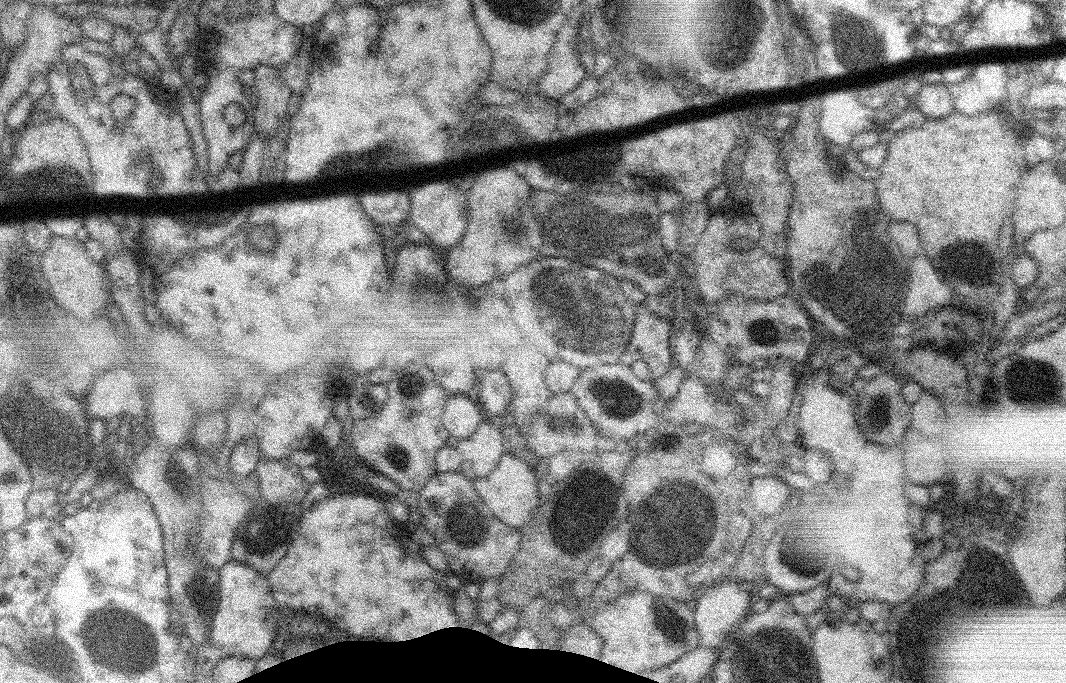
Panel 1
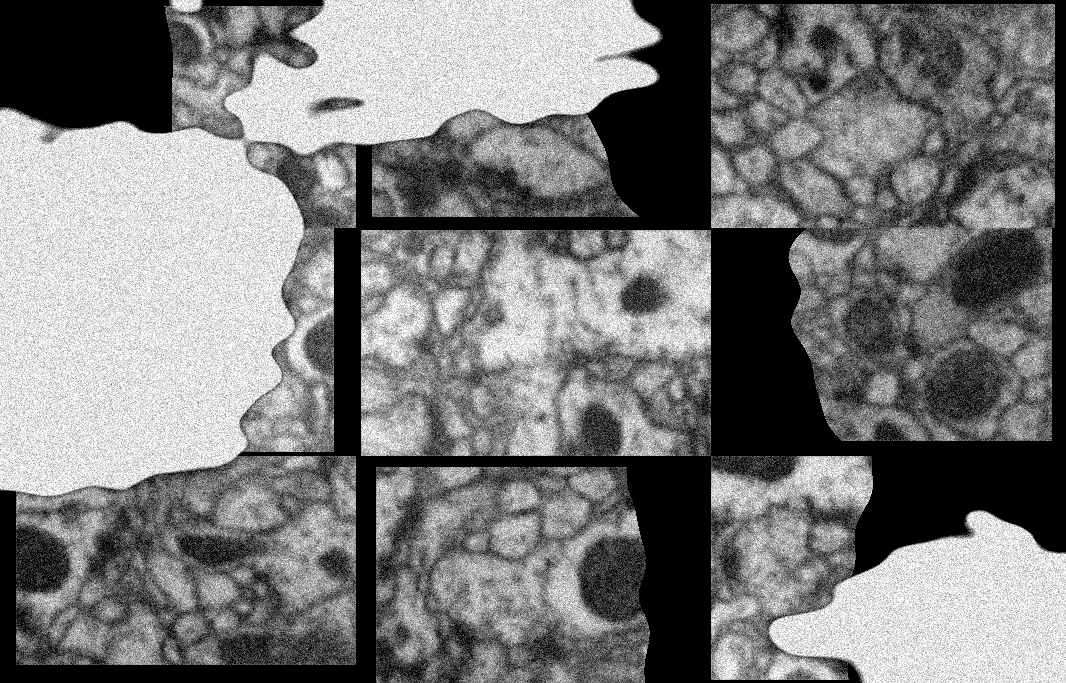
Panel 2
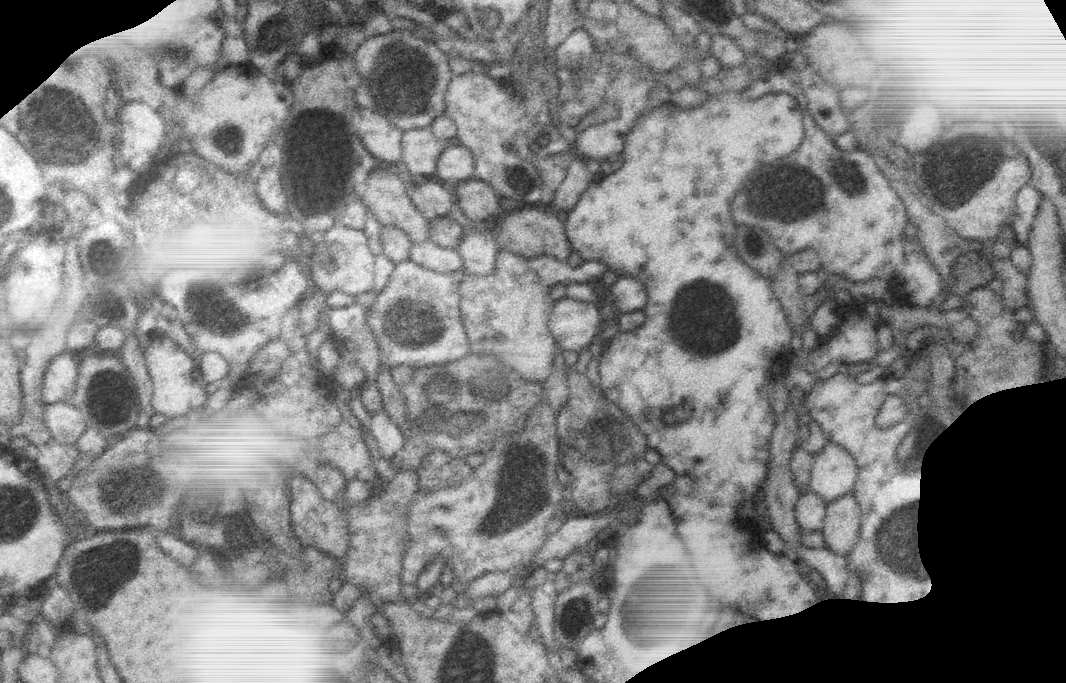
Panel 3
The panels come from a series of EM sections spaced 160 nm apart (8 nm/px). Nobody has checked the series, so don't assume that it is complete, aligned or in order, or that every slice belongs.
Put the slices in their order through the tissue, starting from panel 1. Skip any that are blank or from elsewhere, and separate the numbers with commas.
1, 3, 2

